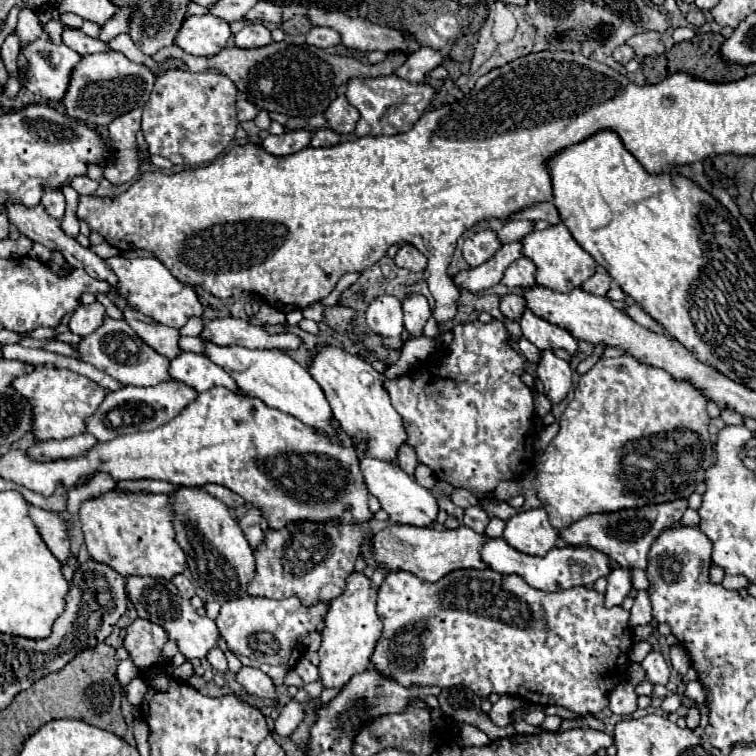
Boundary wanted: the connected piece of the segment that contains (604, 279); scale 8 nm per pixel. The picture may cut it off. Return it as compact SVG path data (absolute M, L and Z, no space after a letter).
M597 270L589 280L583 282L581 288L585 292L595 294L595 296L605 296L607 290L609 290L609 286L611 286L611 276L605 270Z

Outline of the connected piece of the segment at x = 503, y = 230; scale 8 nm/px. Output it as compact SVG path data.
M513 220L513 222L505 222L497 232L499 232L499 238L503 240L503 244L507 244L507 242L517 242L523 236L527 236L529 232L533 232L533 226L535 226L535 222L531 222L531 220Z

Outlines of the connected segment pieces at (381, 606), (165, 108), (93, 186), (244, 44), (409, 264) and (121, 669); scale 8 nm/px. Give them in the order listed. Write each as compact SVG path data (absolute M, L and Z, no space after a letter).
M475 568L453 570L437 582L419 580L417 576L413 576L409 572L391 572L391 574L387 574L385 582L381 584L381 588L377 592L377 616L383 622L383 632L381 632L381 638L377 640L377 646L371 654L371 668L375 672L379 672L381 676L391 678L391 680L399 682L401 686L439 686L439 688L463 686L463 688L473 690L481 698L487 698L489 694L499 694L499 696L509 694L509 696L519 696L527 704L533 702L533 704L539 704L539 706L545 706L545 698L547 698L549 704L565 706L565 708L573 710L579 718L583 718L587 714L597 714L609 704L611 690L615 688L617 682L625 680L625 676L627 676L629 650L633 646L629 612L623 610L621 606L603 608L603 594L599 594L597 590L593 590L593 588L587 590L585 586L577 586L577 588L557 592L557 594L543 592L543 590L531 588L521 576L509 574L509 576L503 578L503 574L491 572L491 568L485 568L485 570L475 570Z
M167 70L161 74L153 86L149 102L143 106L141 130L145 134L149 154L159 154L181 166L199 166L215 160L233 140L237 130L235 116L235 84L219 72L189 72L189 70Z
M75 176L75 178L71 180L71 186L73 186L79 194L83 194L83 196L91 196L91 194L95 194L99 182L97 182L97 180L91 180L91 178L87 178L87 176Z
M251 22L247 24L241 32L235 34L237 48L259 48L271 44L271 32L261 24L261 22Z
M403 244L397 252L397 266L413 272L421 272L427 268L427 258L411 244Z
M121 660L119 666L117 666L117 678L119 678L119 682L125 686L135 676L139 676L139 670L133 666L133 662L131 660Z

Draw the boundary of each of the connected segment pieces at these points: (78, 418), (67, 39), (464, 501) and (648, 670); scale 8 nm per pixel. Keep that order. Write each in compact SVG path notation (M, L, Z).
M37 366L31 374L25 374L13 382L13 388L27 396L27 400L33 406L35 418L33 418L33 434L41 440L65 440L75 434L85 432L85 416L95 412L95 408L103 402L105 388L101 388L97 382L75 374L71 370L63 368L51 368L51 366Z
M65 30L65 32L63 32L63 43L65 46L69 46L71 50L79 52L81 56L95 54L95 52L107 52L107 50L109 50L101 40L89 38L89 36L83 34L81 30Z
M457 488L453 494L451 494L451 500L461 506L461 508L469 508L469 506L477 506L479 504L479 498L475 494L471 494L469 490L463 490L463 488Z
M649 652L645 656L645 660L641 662L643 670L645 670L645 678L651 684L667 684L669 680L669 664L663 660L663 656L659 652Z

